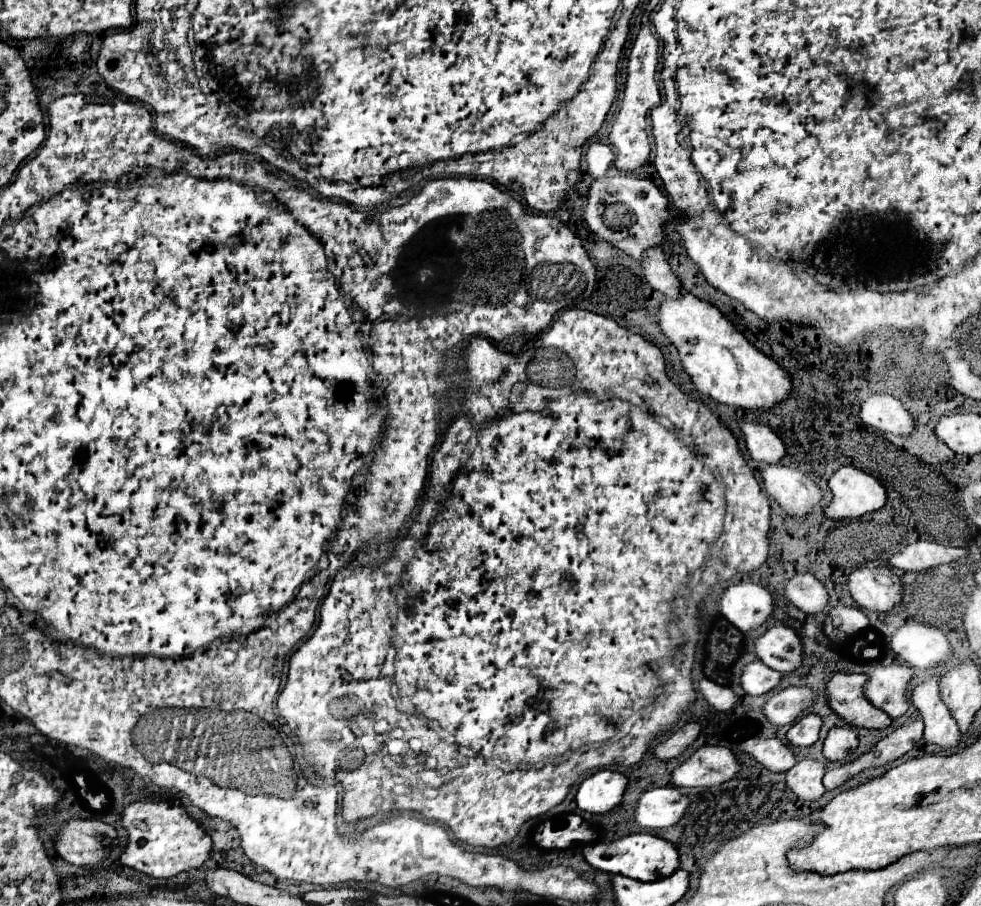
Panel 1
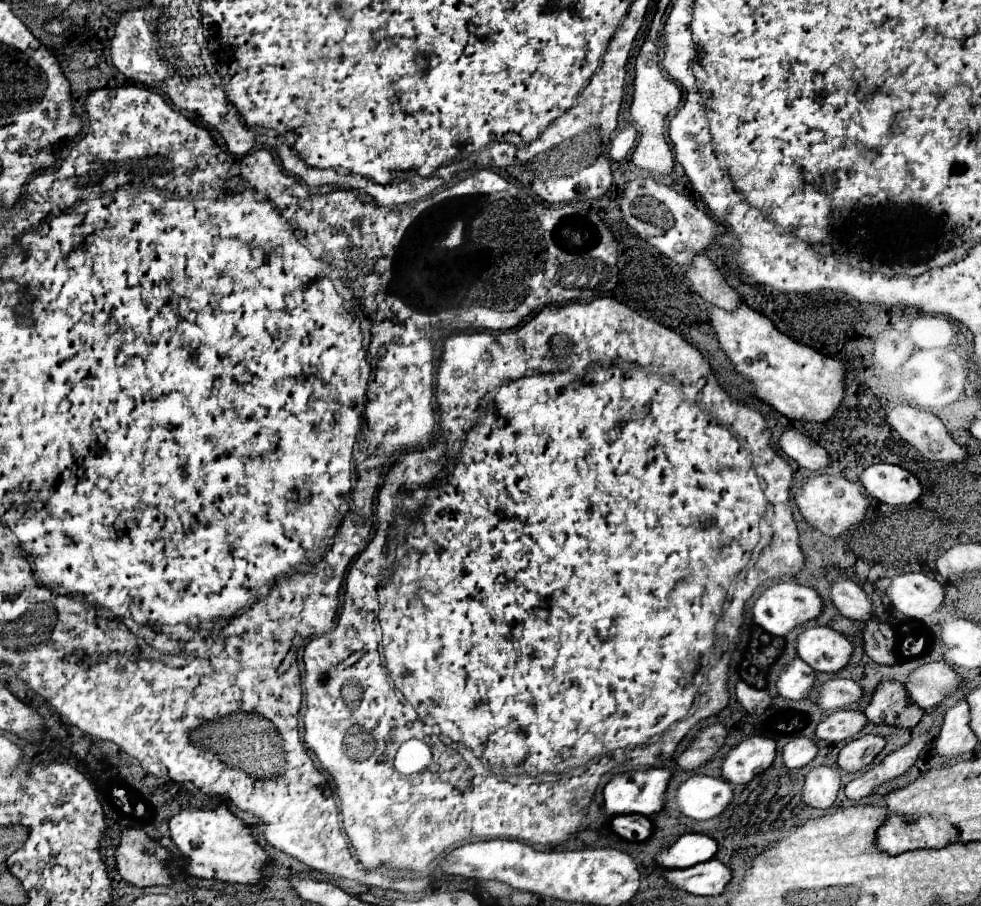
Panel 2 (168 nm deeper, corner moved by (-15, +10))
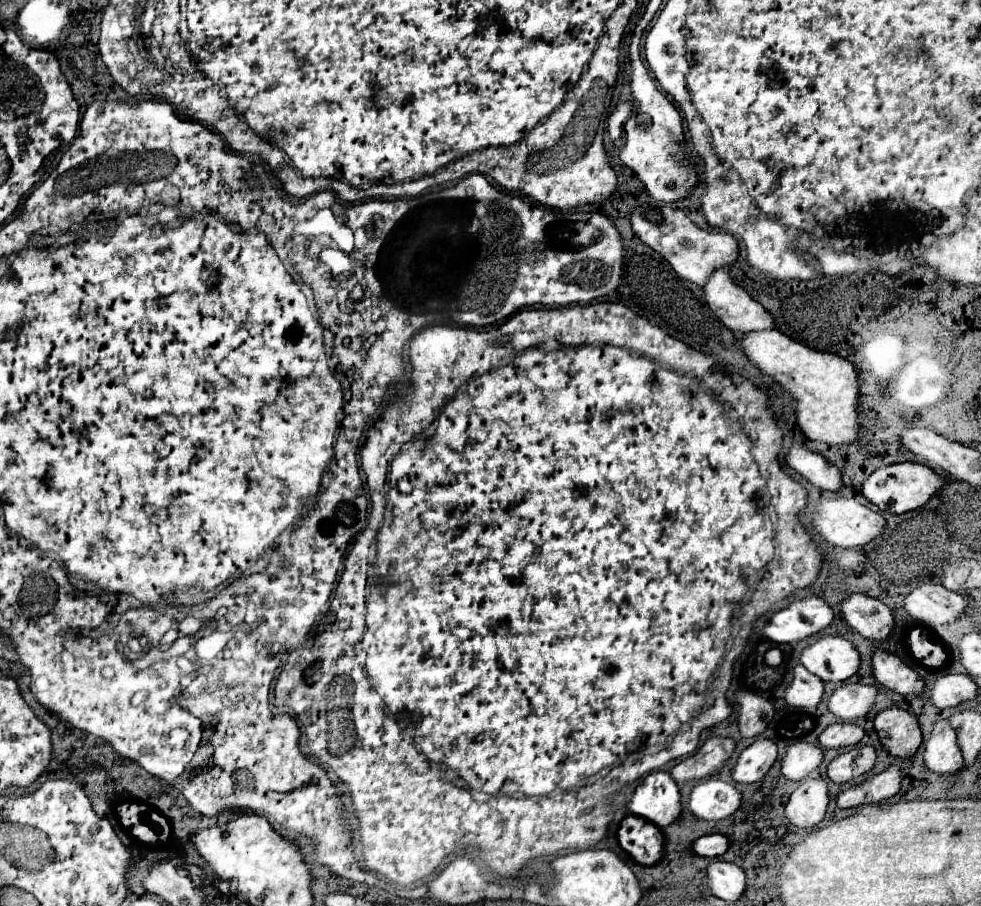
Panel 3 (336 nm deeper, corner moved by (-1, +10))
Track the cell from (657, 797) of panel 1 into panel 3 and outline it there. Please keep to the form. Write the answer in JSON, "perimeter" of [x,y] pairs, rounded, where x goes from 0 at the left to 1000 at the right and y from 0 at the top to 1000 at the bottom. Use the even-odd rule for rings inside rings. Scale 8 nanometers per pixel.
{"perimeter":[[[718,859],[703,872],[701,892],[714,905],[736,905],[754,892],[754,874],[748,865]]]}

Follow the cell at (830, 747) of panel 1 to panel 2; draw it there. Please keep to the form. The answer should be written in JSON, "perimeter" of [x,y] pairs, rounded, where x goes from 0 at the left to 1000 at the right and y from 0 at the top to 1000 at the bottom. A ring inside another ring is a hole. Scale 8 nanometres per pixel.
{"perimeter":[[[879,812],[873,815],[869,819],[864,819],[854,834],[854,845],[860,852],[877,852],[879,848],[883,848],[885,843],[889,843],[889,839],[899,830],[901,826],[901,815],[899,812]]]}

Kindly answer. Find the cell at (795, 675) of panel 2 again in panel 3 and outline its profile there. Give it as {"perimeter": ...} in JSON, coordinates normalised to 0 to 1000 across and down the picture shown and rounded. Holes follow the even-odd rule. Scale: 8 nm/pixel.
{"perimeter":[[[813,733],[809,737],[809,748],[801,759],[799,773],[803,779],[826,781],[838,773],[838,766],[840,766],[840,753],[834,746],[826,744],[818,733]]]}

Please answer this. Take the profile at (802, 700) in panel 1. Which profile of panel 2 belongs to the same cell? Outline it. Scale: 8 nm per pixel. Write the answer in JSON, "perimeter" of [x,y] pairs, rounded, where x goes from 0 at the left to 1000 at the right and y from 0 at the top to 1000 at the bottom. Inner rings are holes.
{"perimeter":[[[850,748],[834,759],[834,779],[840,784],[858,784],[881,768],[881,762],[864,748]]]}

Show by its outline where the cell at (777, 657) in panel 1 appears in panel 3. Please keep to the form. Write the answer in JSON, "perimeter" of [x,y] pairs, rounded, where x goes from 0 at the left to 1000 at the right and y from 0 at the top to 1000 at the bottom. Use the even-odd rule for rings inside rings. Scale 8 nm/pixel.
{"perimeter":[[[836,702],[818,717],[815,731],[824,742],[832,744],[840,753],[858,753],[873,744],[877,724],[871,711],[862,704]]]}

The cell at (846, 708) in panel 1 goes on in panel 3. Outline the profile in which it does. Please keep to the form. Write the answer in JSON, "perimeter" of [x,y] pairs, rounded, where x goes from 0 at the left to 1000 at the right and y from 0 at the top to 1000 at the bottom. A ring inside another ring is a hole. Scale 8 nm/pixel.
{"perimeter":[[[907,779],[895,786],[891,792],[891,806],[895,808],[899,823],[911,834],[926,837],[940,819],[934,790],[915,779]]]}

